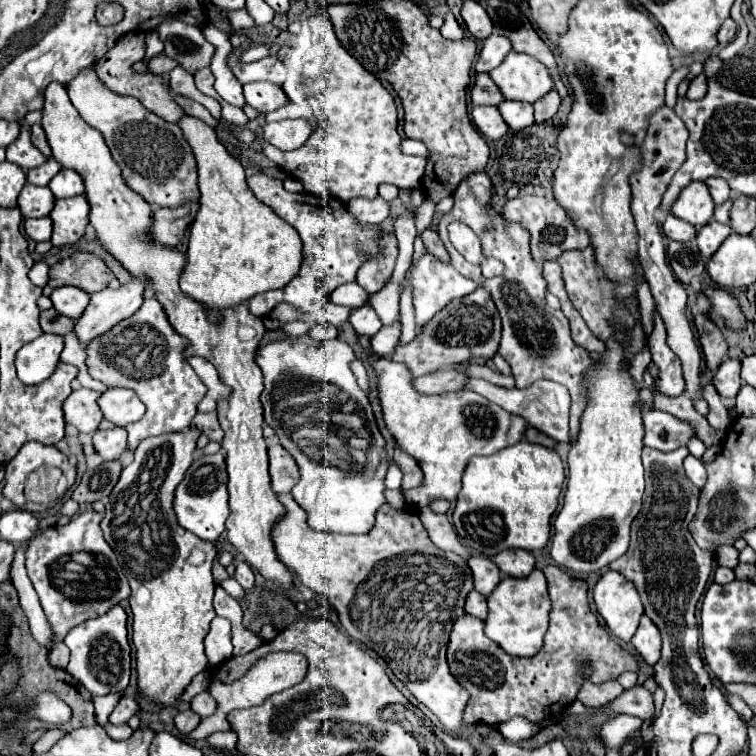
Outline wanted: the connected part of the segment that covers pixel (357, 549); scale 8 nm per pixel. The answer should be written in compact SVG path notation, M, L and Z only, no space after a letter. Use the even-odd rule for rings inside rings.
M280 493L280 503L286 513L272 527L272 543L278 553L278 559L292 569L298 581L320 593L330 605L336 607L340 615L342 627L348 631L352 639L364 643L374 649L392 669L392 673L410 689L410 693L424 703L444 725L448 733L458 733L468 723L464 723L462 715L468 705L468 691L460 687L460 683L452 677L446 663L446 647L448 635L454 621L464 615L466 595L472 591L472 573L468 563L454 553L446 553L436 549L430 541L418 513L414 509L394 509L384 503L378 509L376 525L366 535L340 535L340 533L324 533L306 525L306 513L296 505L294 497L288 493Z

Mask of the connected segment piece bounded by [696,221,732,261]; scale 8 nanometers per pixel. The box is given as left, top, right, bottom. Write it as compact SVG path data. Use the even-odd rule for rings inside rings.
M710 221L708 225L704 225L698 231L698 237L696 237L698 249L706 261L718 251L718 247L724 243L724 239L730 235L730 231L732 229L728 225L720 225L718 221Z

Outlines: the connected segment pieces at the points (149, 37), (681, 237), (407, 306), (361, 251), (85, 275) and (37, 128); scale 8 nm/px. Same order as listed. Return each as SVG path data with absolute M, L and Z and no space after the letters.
M154 31L146 33L146 57L154 57L154 55L158 55L162 51L164 51L164 45L158 41L156 33Z
M668 215L664 225L662 225L662 231L668 239L672 241L680 241L680 243L686 243L686 241L692 241L696 237L696 227L674 217L674 215Z
M408 288L400 295L400 314L401 314L401 336L399 345L405 345L412 341L416 336L415 313L412 303L412 291Z
M306 195L306 199L292 201L290 207L286 207L286 223L292 225L304 243L304 261L298 271L298 275L284 285L282 289L258 293L246 301L250 313L256 317L268 315L280 301L288 301L294 307L298 307L304 313L314 313L322 305L328 303L332 291L342 285L356 281L358 269L366 261L374 261L380 255L380 237L382 227L360 223L348 209L316 209L318 199L314 195Z
M74 251L68 259L62 259L56 265L52 265L48 277L50 277L48 285L52 289L74 285L88 293L106 289L108 283L114 279L106 263L94 253L86 253L86 251Z
M32 125L32 143L36 149L40 149L40 153L44 157L50 157L50 147L48 147L48 141L46 141L46 133L42 129L42 125Z

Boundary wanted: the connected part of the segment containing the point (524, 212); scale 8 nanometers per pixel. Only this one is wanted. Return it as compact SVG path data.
M516 197L516 199L510 199L504 205L500 215L502 215L502 219L506 219L510 223L518 223L524 229L528 229L528 233L530 233L530 253L532 253L532 259L536 263L554 261L564 251L588 247L588 235L586 233L576 233L576 229L572 229L572 221L568 221L564 209L560 209L560 205L556 205L554 199L550 201L550 199L544 199L544 197Z

